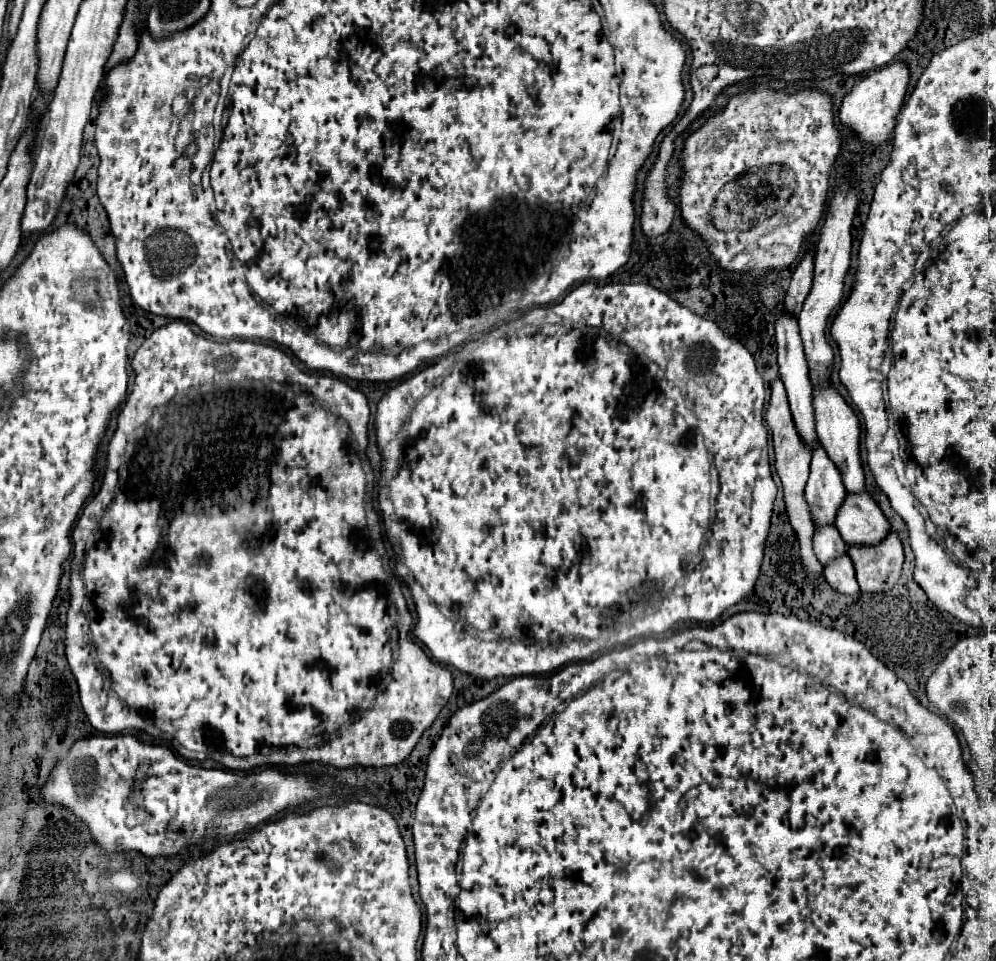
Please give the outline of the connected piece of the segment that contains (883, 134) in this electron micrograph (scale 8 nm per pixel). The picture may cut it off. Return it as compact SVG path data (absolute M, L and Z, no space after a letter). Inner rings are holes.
M894 62L874 72L872 76L864 78L842 100L842 106L840 106L842 124L848 124L862 140L868 140L874 146L882 144L884 140L888 140L888 136L894 130L896 116L900 112L900 106L906 94L906 84L908 84L908 68L902 62Z

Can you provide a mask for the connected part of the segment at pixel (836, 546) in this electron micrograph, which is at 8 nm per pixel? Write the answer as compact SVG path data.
M824 526L814 532L814 554L822 562L822 566L828 566L834 562L834 558L840 558L848 552L848 544L842 542L836 526Z

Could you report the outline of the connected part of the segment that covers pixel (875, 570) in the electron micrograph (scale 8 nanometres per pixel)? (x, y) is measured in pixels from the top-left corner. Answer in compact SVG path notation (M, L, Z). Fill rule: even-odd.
M894 532L878 546L850 546L848 554L862 592L886 592L896 586L904 564L904 552Z

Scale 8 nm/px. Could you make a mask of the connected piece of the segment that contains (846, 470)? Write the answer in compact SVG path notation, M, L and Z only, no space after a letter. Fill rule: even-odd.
M828 386L822 390L814 390L814 410L816 410L816 432L820 438L820 444L824 446L826 454L830 456L830 460L836 464L844 488L848 490L848 494L860 494L864 492L864 468L862 468L862 460L860 460L860 422L858 416L854 414L854 410L844 402L844 398L832 388Z

